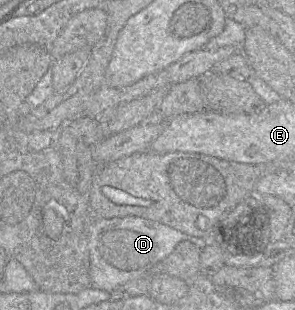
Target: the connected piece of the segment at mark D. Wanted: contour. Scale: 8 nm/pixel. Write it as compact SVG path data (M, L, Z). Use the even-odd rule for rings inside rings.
M137 216L93 219L88 243L90 287L112 292L130 280L149 276L150 270L169 256L175 247L188 241L201 250L209 240L194 237L157 221Z

